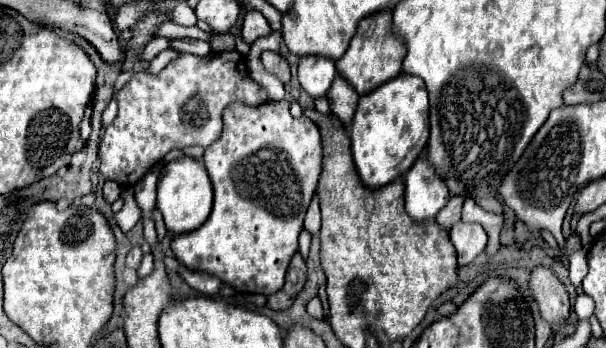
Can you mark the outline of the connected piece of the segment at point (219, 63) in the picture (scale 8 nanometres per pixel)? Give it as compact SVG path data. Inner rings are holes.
M232 50L232 52L214 52L210 56L194 56L194 54L180 54L172 60L160 74L144 74L134 72L130 82L116 94L118 100L118 116L116 120L106 126L104 138L100 140L100 174L106 180L114 180L124 186L134 186L158 160L162 160L170 150L186 148L186 146L210 146L222 134L222 112L234 100L244 100L246 104L258 106L266 102L266 90L254 82L246 68L246 58Z

